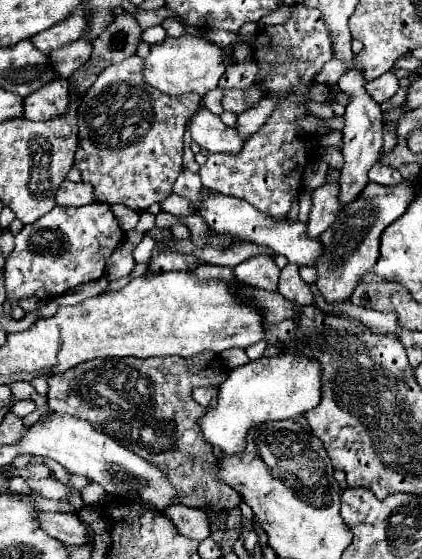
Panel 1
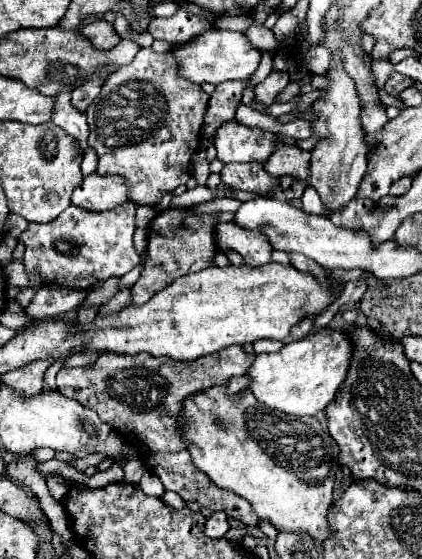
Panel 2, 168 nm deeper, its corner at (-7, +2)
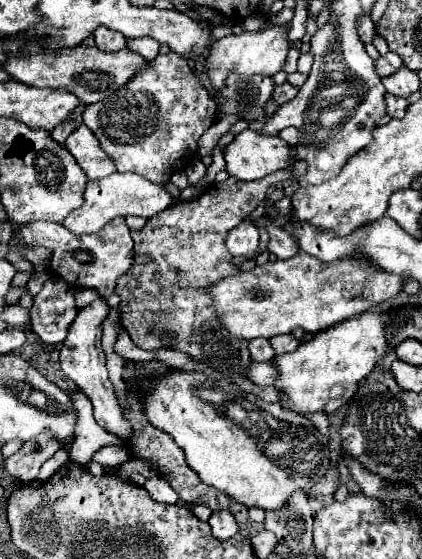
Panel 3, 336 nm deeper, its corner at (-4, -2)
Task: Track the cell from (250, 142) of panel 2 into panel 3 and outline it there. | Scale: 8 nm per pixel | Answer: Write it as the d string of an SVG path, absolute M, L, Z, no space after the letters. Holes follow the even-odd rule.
M243 130L225 150L227 172L241 182L251 182L269 176L277 170L287 170L293 158L293 148L279 136Z

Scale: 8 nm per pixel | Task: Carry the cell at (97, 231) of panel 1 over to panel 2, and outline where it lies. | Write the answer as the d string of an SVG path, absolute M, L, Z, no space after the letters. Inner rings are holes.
M130 202L116 206L116 210L104 212L90 212L70 206L48 224L28 224L20 236L26 246L22 258L26 274L38 274L46 286L64 286L76 290L90 290L102 280L124 276L136 264L140 264L140 256L132 246L132 234L136 228L134 212L136 204Z

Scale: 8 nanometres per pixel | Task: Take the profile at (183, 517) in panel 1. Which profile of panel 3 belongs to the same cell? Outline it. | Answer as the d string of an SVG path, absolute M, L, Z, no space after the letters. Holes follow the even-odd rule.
M217 510L211 514L209 518L209 524L211 524L211 532L217 540L229 540L237 534L237 522L233 518L233 514L229 510Z

